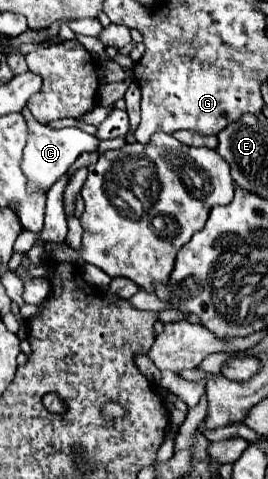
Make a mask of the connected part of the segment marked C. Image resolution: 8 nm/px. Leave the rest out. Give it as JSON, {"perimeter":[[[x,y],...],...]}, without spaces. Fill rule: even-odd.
{"perimeter":[[[29,107],[23,109],[23,117],[27,121],[27,131],[29,131],[29,139],[25,145],[25,153],[23,153],[23,173],[27,177],[29,183],[29,191],[49,191],[55,181],[59,177],[63,177],[69,167],[75,163],[75,159],[83,153],[83,151],[95,151],[99,147],[99,139],[77,129],[77,127],[65,127],[65,129],[51,129],[49,125],[37,123],[37,119],[33,119]]]}

